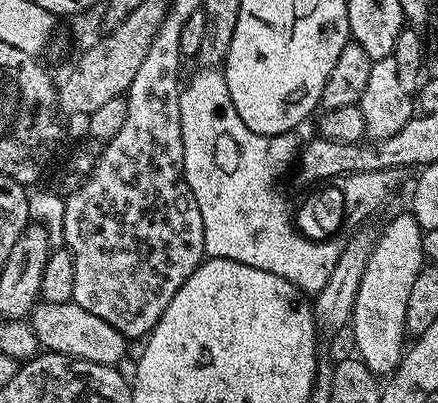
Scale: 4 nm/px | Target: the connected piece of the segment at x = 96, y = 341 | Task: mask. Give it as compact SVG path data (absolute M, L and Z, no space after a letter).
M72 300L64 304L39 301L28 321L34 329L34 335L38 337L39 345L51 354L67 354L69 358L79 358L112 367L117 367L127 357L127 338L116 328L112 328L108 320L92 316L92 312L80 308Z

